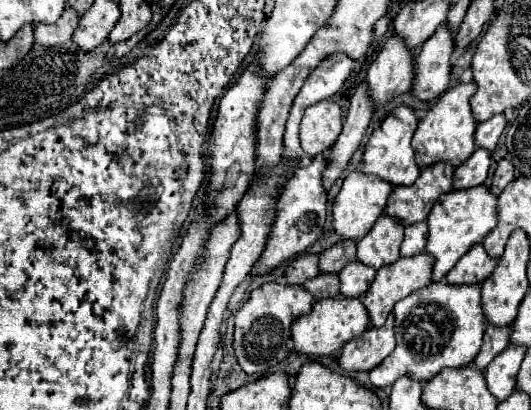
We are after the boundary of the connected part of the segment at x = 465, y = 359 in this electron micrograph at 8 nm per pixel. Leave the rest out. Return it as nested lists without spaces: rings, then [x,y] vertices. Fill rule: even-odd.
[[[440,281],[398,301],[394,307],[396,349],[380,367],[370,371],[370,383],[378,389],[386,389],[402,375],[426,383],[446,367],[460,369],[470,365],[480,351],[484,335],[480,311],[480,285],[450,285]]]

